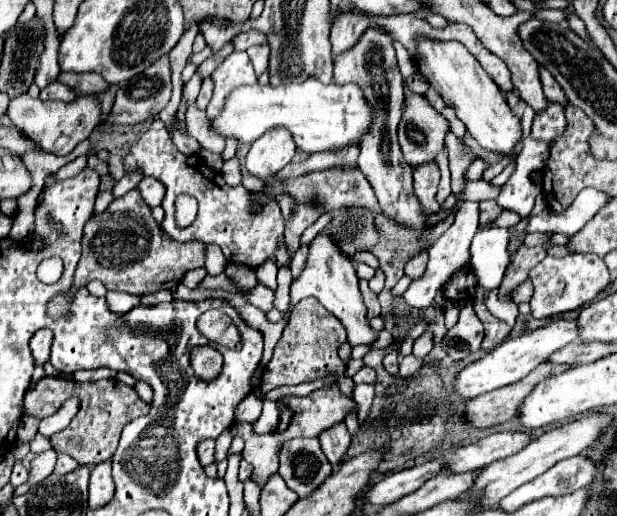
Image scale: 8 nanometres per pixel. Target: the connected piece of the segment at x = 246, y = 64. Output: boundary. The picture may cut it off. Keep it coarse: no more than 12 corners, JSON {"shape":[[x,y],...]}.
{"shape":[[245,51],[229,55],[211,75],[215,115],[223,95],[239,85],[255,85],[257,75]]}

